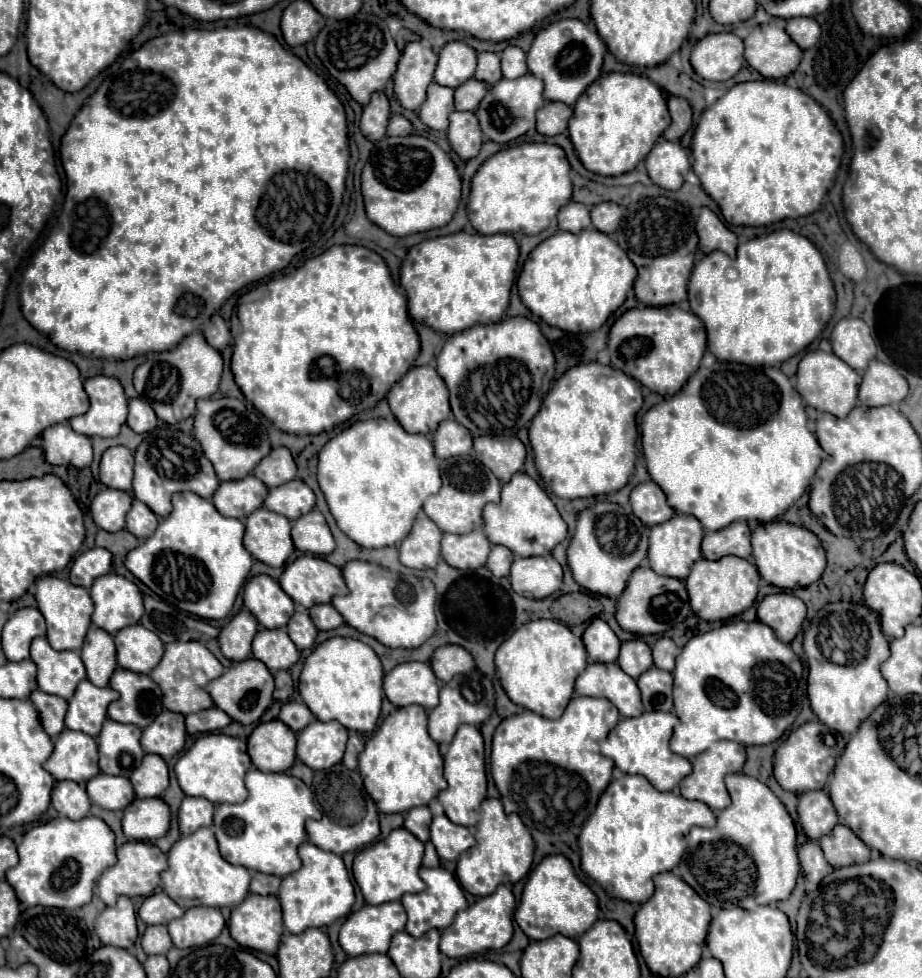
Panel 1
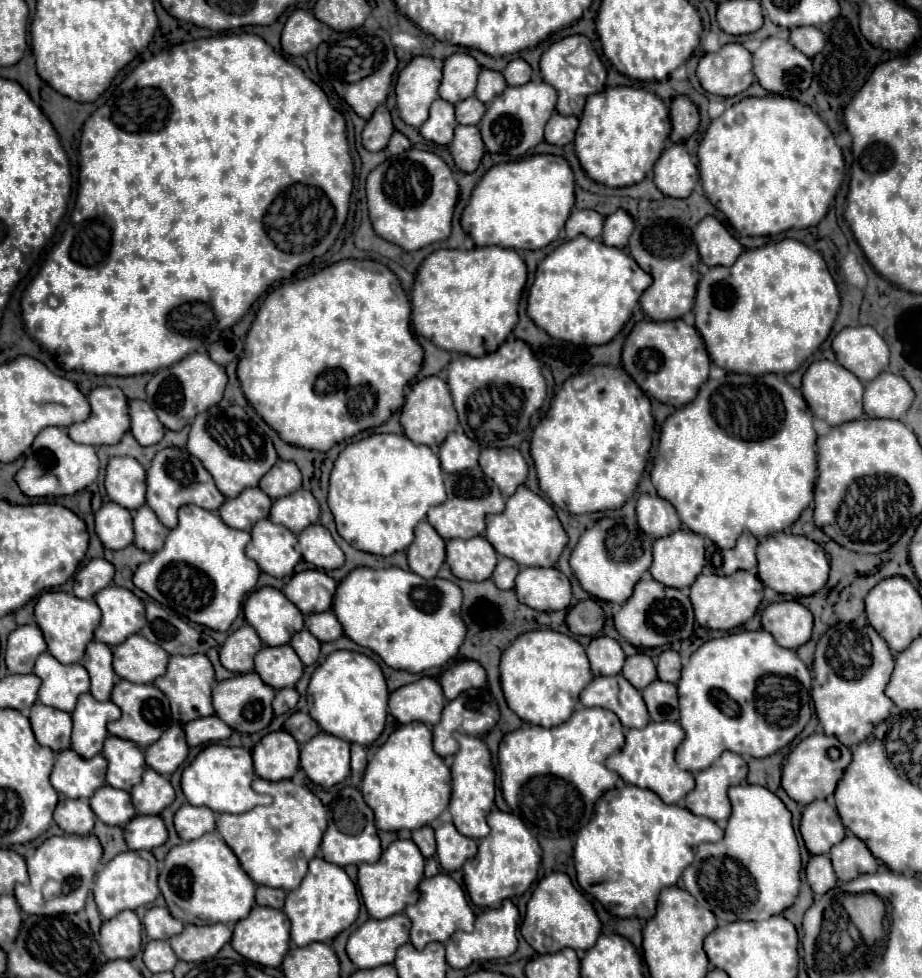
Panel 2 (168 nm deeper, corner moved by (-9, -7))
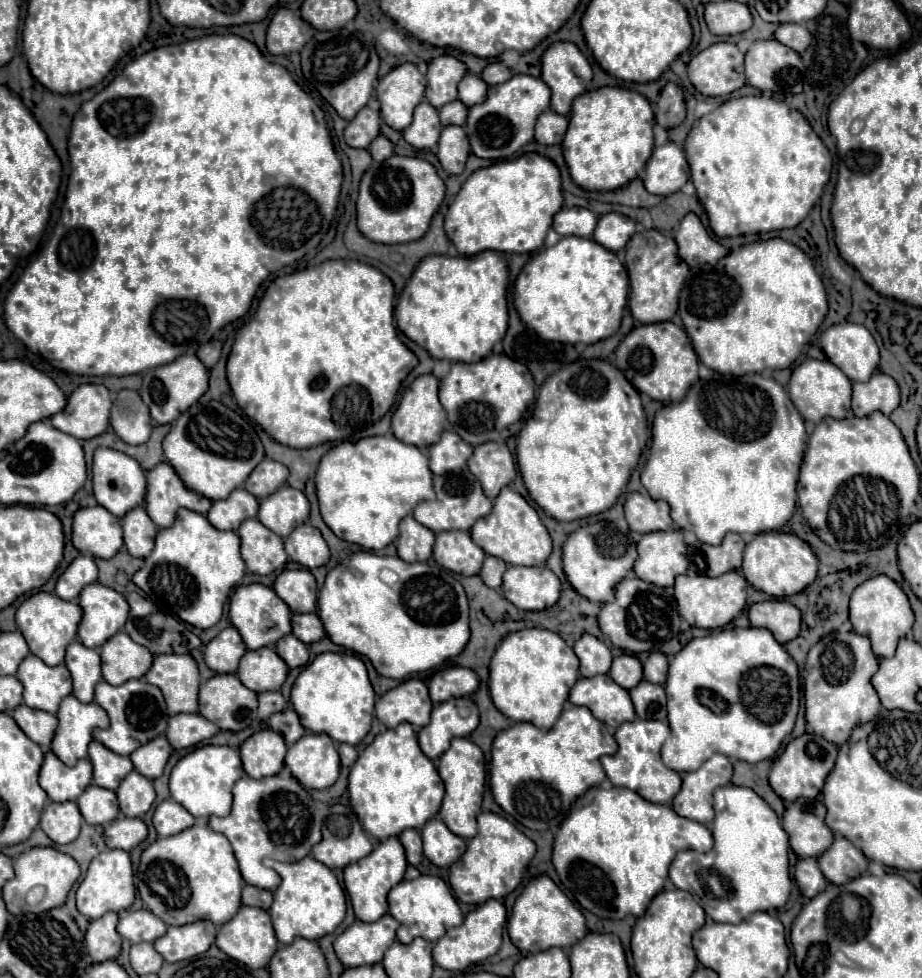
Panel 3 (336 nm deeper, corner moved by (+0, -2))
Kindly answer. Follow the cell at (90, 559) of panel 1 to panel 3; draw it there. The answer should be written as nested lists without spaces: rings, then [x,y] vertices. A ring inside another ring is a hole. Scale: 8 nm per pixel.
[[[79,555],[59,577],[55,593],[65,601],[77,599],[85,585],[97,581],[97,573],[99,569],[95,565],[95,559],[91,559],[91,555]]]

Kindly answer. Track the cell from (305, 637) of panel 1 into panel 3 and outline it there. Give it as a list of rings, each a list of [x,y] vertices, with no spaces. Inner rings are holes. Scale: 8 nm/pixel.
[[[293,633],[285,635],[283,639],[279,639],[279,643],[275,645],[275,649],[277,649],[279,657],[287,663],[289,669],[303,667],[309,661],[309,649],[307,649],[307,645],[301,639],[297,639]]]

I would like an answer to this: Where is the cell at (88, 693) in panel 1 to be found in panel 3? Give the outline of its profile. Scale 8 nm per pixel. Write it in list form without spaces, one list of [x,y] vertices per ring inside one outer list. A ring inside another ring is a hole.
[[[67,695],[57,711],[59,727],[53,737],[53,753],[65,763],[75,765],[87,757],[87,745],[95,727],[109,727],[109,717],[95,701],[81,703],[75,695]]]

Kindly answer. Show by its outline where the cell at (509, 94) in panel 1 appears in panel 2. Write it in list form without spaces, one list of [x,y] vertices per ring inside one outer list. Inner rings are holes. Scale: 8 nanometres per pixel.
[[[528,82],[520,88],[508,86],[492,104],[488,104],[484,118],[480,120],[482,140],[490,154],[524,156],[530,148],[544,140],[544,124],[556,108],[556,90],[546,82]]]

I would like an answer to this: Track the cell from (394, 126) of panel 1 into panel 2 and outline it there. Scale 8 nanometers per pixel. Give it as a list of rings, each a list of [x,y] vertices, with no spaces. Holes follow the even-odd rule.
[[[400,132],[392,134],[392,138],[388,142],[388,150],[390,150],[392,156],[400,156],[402,152],[406,152],[410,148],[412,148],[412,144],[410,144],[410,140],[404,134],[400,134]]]

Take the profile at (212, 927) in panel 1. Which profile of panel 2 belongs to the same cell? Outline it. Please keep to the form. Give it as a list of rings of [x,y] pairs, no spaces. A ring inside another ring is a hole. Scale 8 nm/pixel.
[[[188,924],[180,936],[172,936],[170,946],[178,960],[198,962],[212,958],[232,938],[232,930],[226,924],[194,926]]]

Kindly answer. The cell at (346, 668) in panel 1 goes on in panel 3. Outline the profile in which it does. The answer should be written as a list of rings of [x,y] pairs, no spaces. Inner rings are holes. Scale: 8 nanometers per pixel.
[[[321,653],[305,665],[291,689],[291,703],[305,729],[327,733],[337,743],[357,745],[371,729],[375,691],[365,663],[347,653]]]

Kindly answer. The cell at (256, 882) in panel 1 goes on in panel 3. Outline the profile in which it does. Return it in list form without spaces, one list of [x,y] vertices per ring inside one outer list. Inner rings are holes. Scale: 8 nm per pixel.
[[[245,885],[243,893],[241,893],[241,901],[243,905],[253,905],[253,907],[261,907],[261,909],[269,909],[273,903],[273,893],[267,889],[259,889],[253,885]]]

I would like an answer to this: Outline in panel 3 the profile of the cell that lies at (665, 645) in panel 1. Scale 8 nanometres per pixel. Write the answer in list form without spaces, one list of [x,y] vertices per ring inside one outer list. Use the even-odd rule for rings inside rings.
[[[653,651],[649,655],[649,659],[645,661],[643,669],[645,669],[645,679],[657,685],[665,685],[667,681],[667,667],[669,667],[669,659],[665,653]]]

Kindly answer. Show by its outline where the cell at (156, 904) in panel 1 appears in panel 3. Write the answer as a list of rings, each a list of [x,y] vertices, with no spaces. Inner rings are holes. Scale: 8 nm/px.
[[[137,909],[137,911],[125,911],[119,919],[117,931],[123,939],[129,939],[131,943],[153,943],[155,939],[163,937],[167,931],[167,925],[157,917],[151,915],[147,909]]]

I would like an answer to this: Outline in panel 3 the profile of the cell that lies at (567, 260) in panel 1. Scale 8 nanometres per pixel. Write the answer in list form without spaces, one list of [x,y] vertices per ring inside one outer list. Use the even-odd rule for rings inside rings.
[[[563,237],[557,245],[547,247],[533,255],[525,267],[521,269],[515,281],[515,307],[525,321],[541,339],[559,341],[559,343],[597,343],[613,335],[621,325],[621,315],[627,305],[629,295],[629,279],[627,269],[617,259],[615,253],[607,251],[603,245],[593,239],[583,237]]]

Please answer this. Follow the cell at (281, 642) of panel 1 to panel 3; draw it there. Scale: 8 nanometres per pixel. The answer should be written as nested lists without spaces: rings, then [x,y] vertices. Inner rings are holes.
[[[275,647],[247,651],[239,663],[239,679],[245,687],[261,691],[279,691],[289,673],[287,663],[277,655]]]

